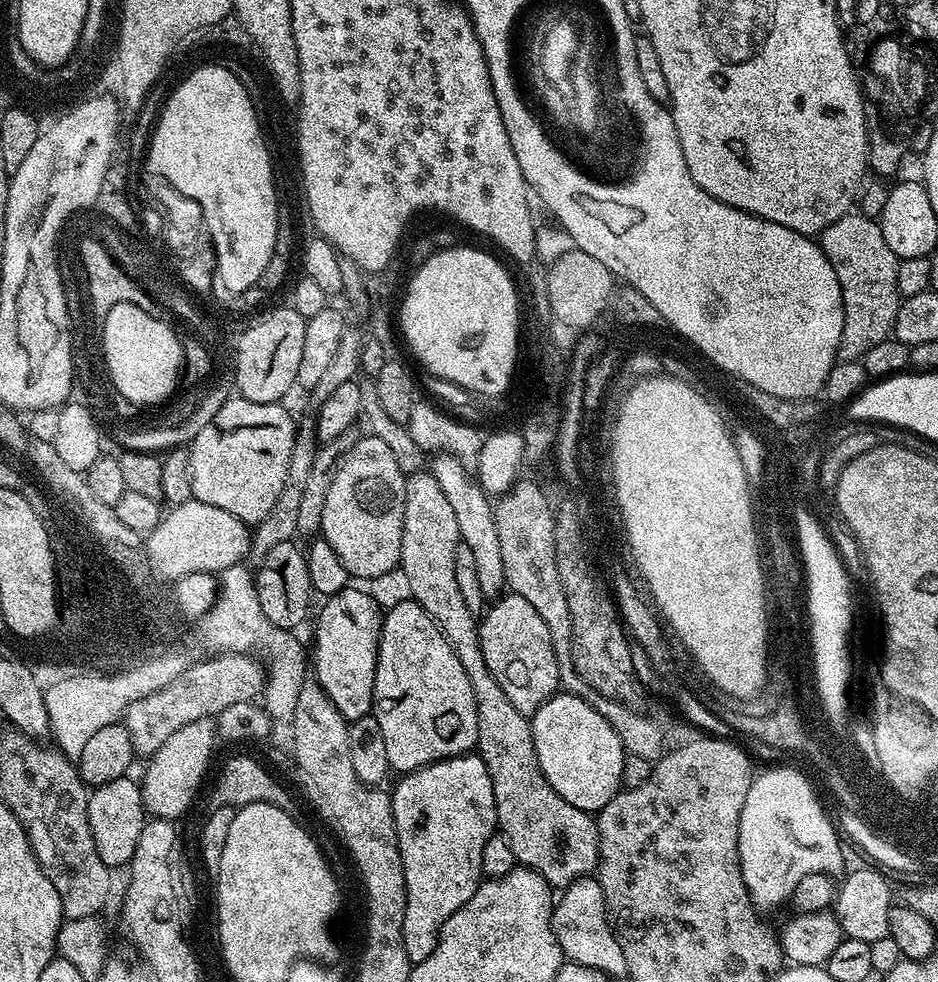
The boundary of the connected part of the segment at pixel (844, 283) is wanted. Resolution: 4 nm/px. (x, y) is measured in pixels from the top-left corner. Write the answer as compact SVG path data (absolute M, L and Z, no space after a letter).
M849 214L838 218L830 227L819 233L818 243L826 254L830 266L834 266L834 274L838 274L838 286L842 286L842 306L844 321L842 322L842 338L838 353L841 361L863 361L864 355L878 342L892 336L894 318L898 314L901 296L898 294L898 266L900 260L890 250L886 238L882 238L882 230L875 219L868 216Z

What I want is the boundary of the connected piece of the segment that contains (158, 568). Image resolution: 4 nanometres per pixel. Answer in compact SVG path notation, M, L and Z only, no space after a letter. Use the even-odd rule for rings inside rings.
M193 498L169 507L161 515L160 525L146 537L147 564L161 581L175 582L181 580L186 574L199 572L219 574L222 570L241 563L249 555L252 535L249 525L234 518L234 514L226 514L226 510L218 510L218 506L210 506L206 502Z

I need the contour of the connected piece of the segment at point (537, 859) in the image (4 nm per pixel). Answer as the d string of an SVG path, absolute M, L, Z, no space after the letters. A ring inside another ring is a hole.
M431 471L416 472L413 476L411 473L404 481L402 550L398 565L408 583L407 595L430 614L446 642L450 642L450 650L458 654L466 678L470 678L478 710L476 748L486 762L494 786L499 835L510 842L517 865L534 869L553 889L563 890L575 880L592 876L597 871L600 839L596 822L593 813L570 806L570 802L550 786L546 774L542 774L542 766L538 766L529 717L522 715L510 698L506 698L502 686L498 686L494 674L490 674L486 658L482 658L477 613L462 602L458 577L454 575L454 554L459 545L458 521L446 494L442 494L442 486L438 486Z

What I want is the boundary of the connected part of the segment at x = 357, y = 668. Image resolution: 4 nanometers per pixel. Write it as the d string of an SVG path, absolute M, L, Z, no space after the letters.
M355 586L344 588L338 594L327 597L320 608L320 621L316 624L316 672L314 678L322 686L324 693L338 706L344 719L351 722L369 715L374 705L374 674L378 662L378 646L380 645L380 622L382 608L376 605L372 596L359 592Z

